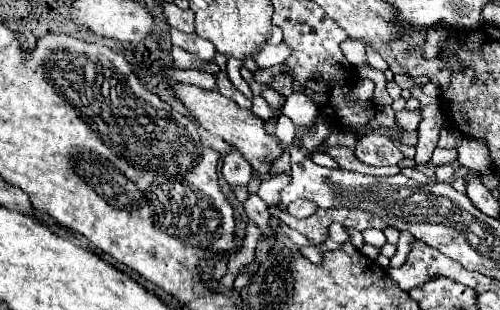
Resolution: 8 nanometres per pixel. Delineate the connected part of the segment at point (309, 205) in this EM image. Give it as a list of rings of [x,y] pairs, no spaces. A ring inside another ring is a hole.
[[[297,199],[293,203],[287,205],[287,211],[297,217],[297,219],[307,219],[309,215],[313,215],[317,211],[317,205],[313,201],[305,201],[305,199]]]

